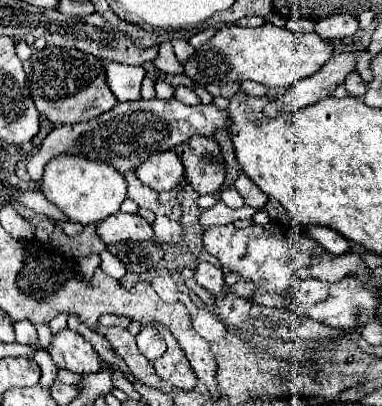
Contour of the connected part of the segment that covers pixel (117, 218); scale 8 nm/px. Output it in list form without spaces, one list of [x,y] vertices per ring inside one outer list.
[[[117,212],[97,224],[97,236],[105,244],[117,244],[123,240],[151,240],[153,230],[139,214]]]

